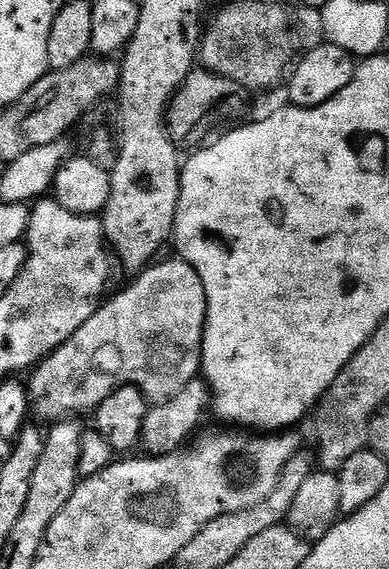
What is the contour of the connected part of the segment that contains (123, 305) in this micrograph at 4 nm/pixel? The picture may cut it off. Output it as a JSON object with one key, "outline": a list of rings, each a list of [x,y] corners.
{"outline":[[[177,257],[177,259],[167,260],[166,263],[161,262],[157,261],[146,267],[134,278],[137,280],[126,291],[119,292],[114,299],[106,298],[98,307],[96,313],[63,346],[58,347],[56,351],[52,351],[46,359],[42,359],[40,363],[32,368],[31,374],[33,376],[27,379],[27,390],[30,400],[35,404],[35,415],[37,413],[38,417],[42,419],[42,421],[40,420],[42,424],[52,425],[59,419],[76,416],[78,414],[76,411],[92,412],[119,385],[138,387],[144,393],[146,400],[150,404],[155,404],[175,397],[175,393],[179,393],[191,380],[198,378],[201,370],[201,346],[203,345],[203,333],[205,332],[205,318],[207,317],[205,286],[199,277],[199,273],[195,273],[193,266],[185,262],[184,258]]]}

